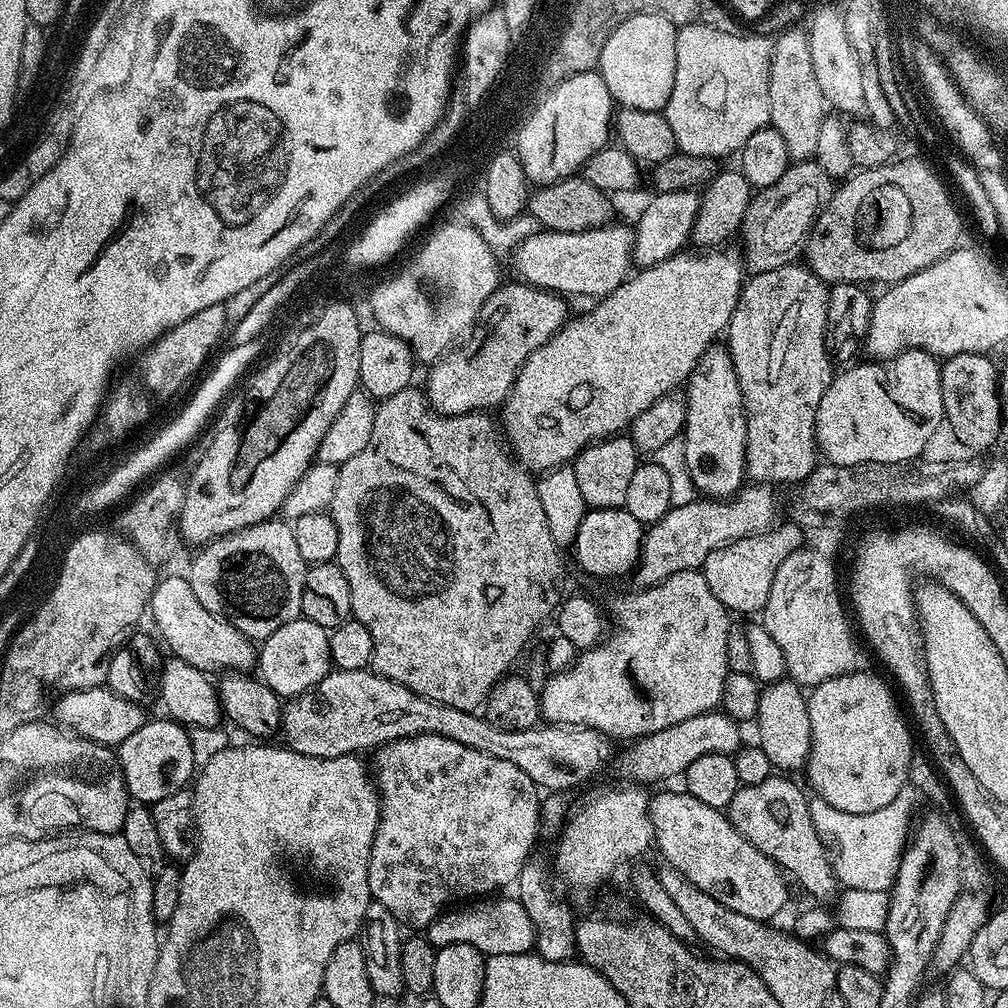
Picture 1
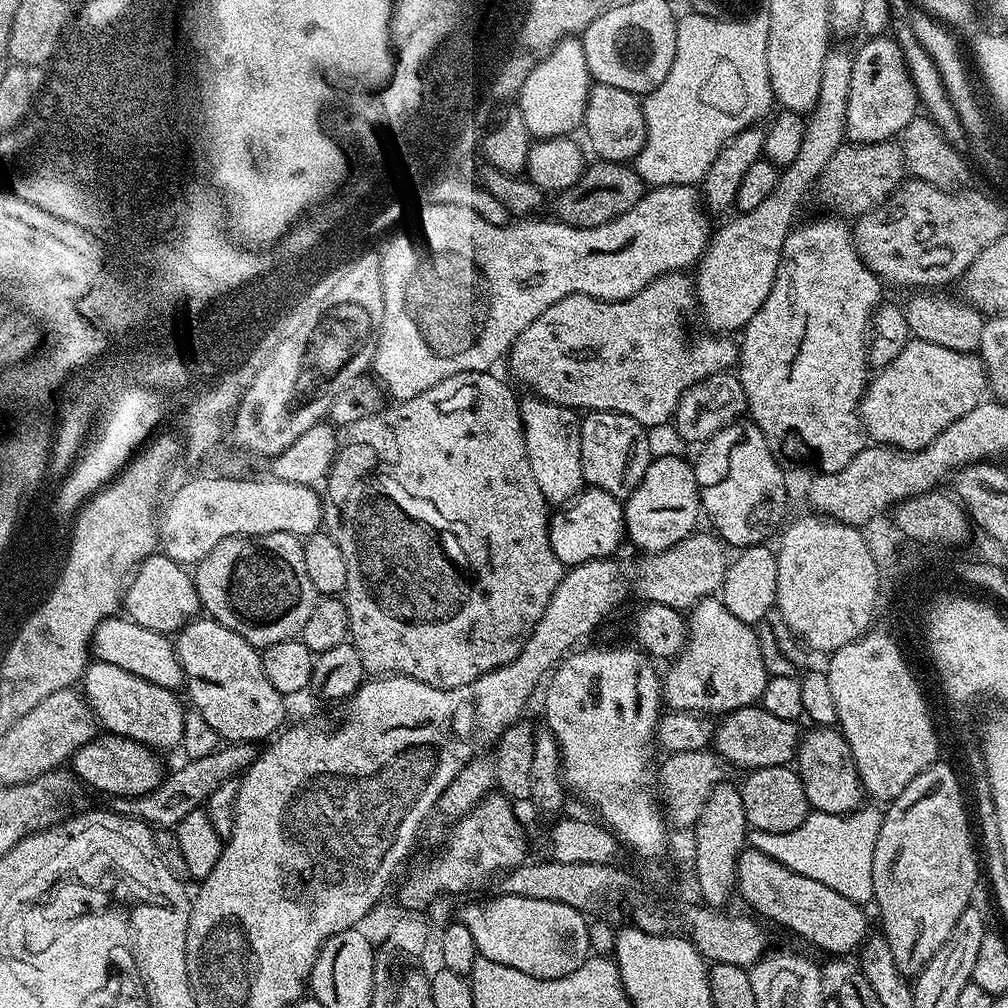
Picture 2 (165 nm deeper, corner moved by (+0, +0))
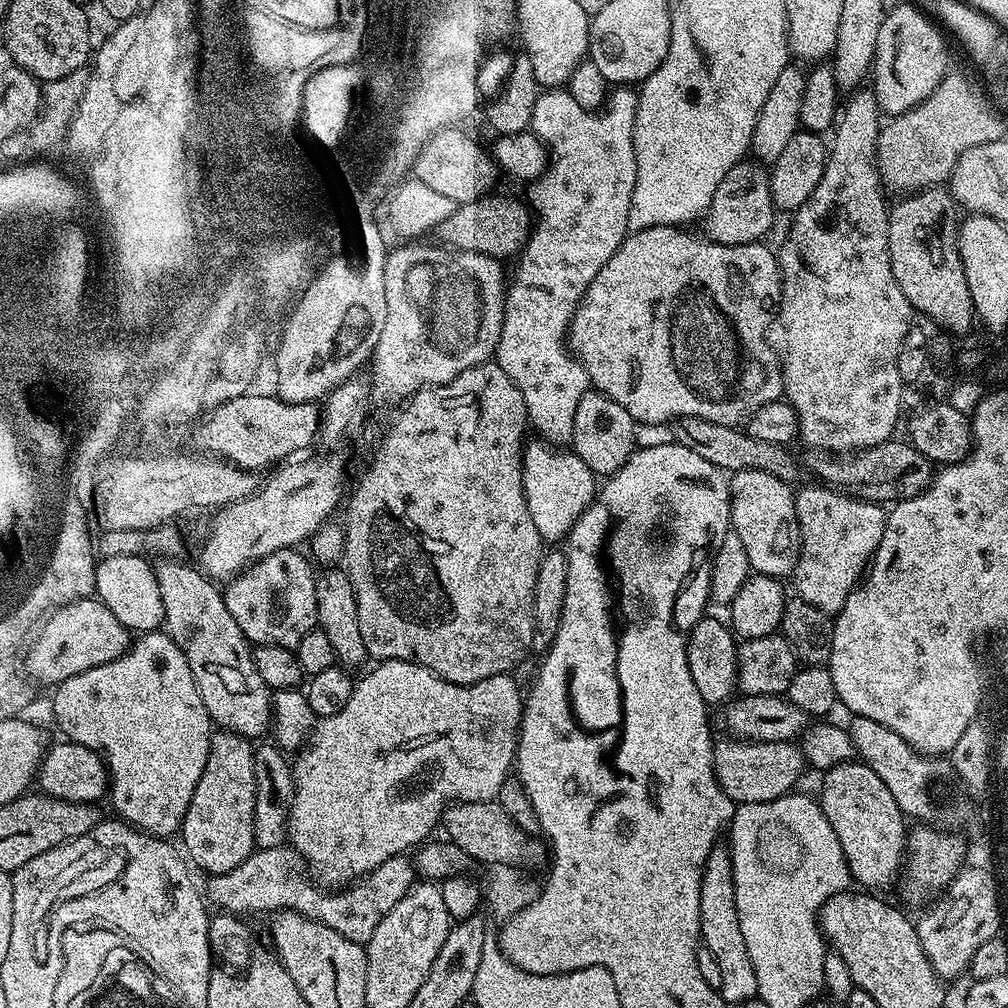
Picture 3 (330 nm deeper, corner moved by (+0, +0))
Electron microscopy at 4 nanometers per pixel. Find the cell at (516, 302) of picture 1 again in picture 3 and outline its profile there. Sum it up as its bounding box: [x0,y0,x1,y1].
[566,224,784,426]

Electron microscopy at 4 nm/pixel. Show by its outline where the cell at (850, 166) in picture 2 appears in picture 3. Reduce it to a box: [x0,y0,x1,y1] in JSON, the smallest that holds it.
[876,70,1005,194]

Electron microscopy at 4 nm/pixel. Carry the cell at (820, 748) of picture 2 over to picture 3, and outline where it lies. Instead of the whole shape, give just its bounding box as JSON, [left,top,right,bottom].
[818,762,908,890]

